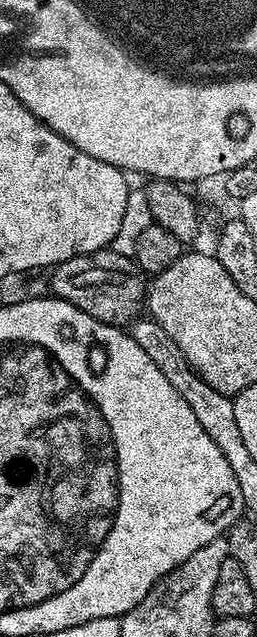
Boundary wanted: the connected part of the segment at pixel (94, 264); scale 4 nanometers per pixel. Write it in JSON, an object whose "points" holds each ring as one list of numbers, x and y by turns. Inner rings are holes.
{"points":[[112,248,96,250,90,254,76,254,71,260,56,263,53,272,52,293,64,302,70,302,75,308,87,312,95,320,109,326,124,327,142,313,143,299,147,294,143,271,134,259,119,256,119,252]]}

